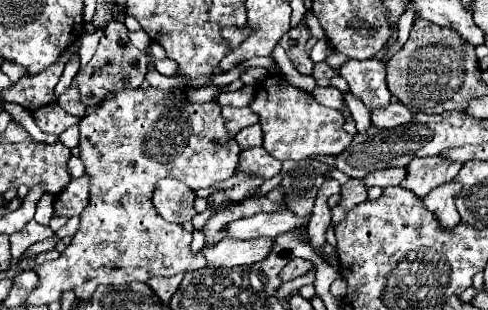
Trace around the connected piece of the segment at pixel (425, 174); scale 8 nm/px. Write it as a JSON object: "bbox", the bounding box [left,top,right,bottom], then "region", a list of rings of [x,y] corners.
{"bbox":[400,157,462,199],"region":[[[418,157],[412,159],[412,163],[406,167],[406,177],[400,187],[412,191],[416,199],[424,199],[438,185],[454,179],[460,169],[462,163],[450,163],[440,157]]]}

